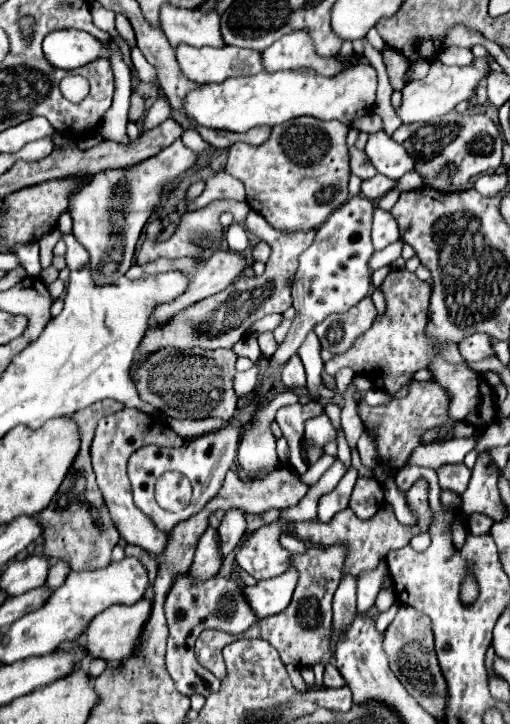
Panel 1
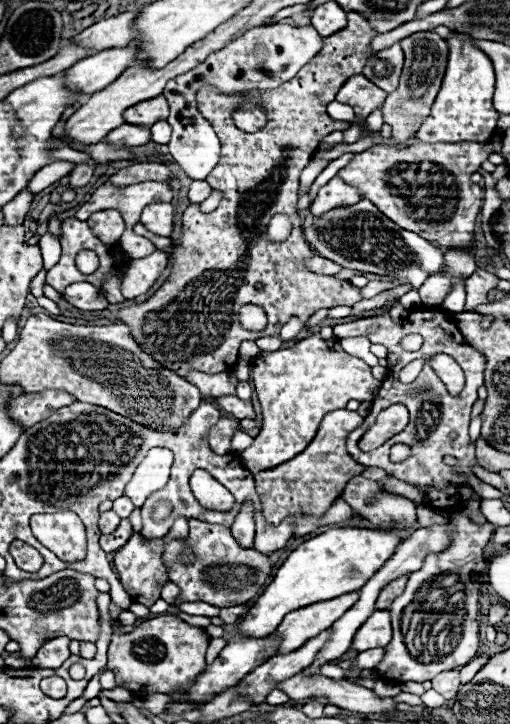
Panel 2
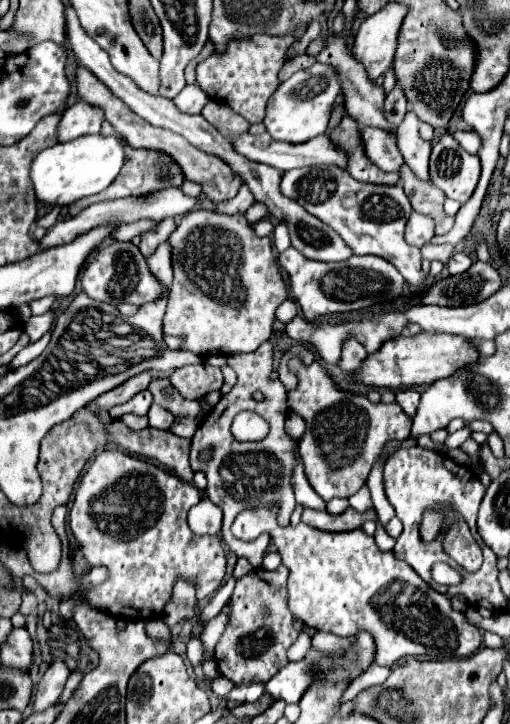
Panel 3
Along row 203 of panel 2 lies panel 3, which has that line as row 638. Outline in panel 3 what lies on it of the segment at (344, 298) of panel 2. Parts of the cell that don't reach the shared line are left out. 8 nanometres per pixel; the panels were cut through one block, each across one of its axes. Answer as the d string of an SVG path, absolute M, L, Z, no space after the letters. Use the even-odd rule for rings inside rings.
M280 564L276 570L256 570L236 580L232 592L232 614L226 632L216 644L216 664L224 678L232 680L236 686L252 682L268 682L274 672L288 664L288 648L298 638L294 630L294 620L288 616L286 600L286 580L288 568Z

